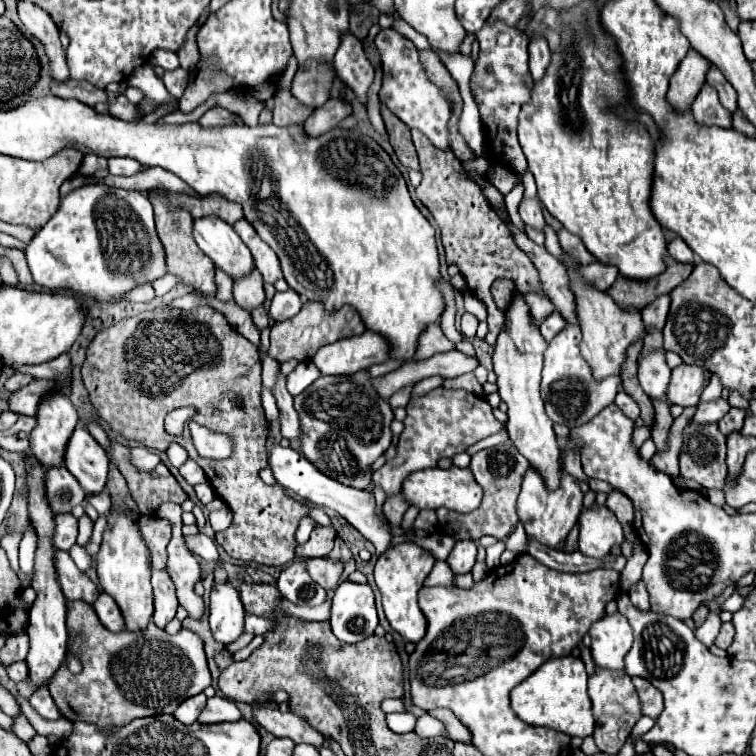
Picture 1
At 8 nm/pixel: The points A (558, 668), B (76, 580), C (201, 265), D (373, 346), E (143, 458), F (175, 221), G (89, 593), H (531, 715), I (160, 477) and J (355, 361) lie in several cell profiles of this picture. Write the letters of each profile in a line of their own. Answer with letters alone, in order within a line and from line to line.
A H
B G
C F
D J
E
I

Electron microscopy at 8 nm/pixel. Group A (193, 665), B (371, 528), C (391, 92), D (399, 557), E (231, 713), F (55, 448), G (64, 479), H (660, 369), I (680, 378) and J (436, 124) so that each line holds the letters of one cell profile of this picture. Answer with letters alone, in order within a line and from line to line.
A
B
C J
D
E
F
G
H
I

